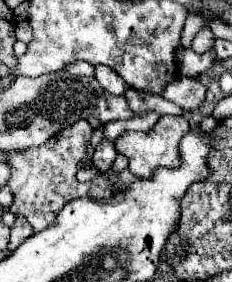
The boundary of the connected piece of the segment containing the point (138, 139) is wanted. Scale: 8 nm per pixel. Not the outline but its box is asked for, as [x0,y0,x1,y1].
[114,115,190,177]

